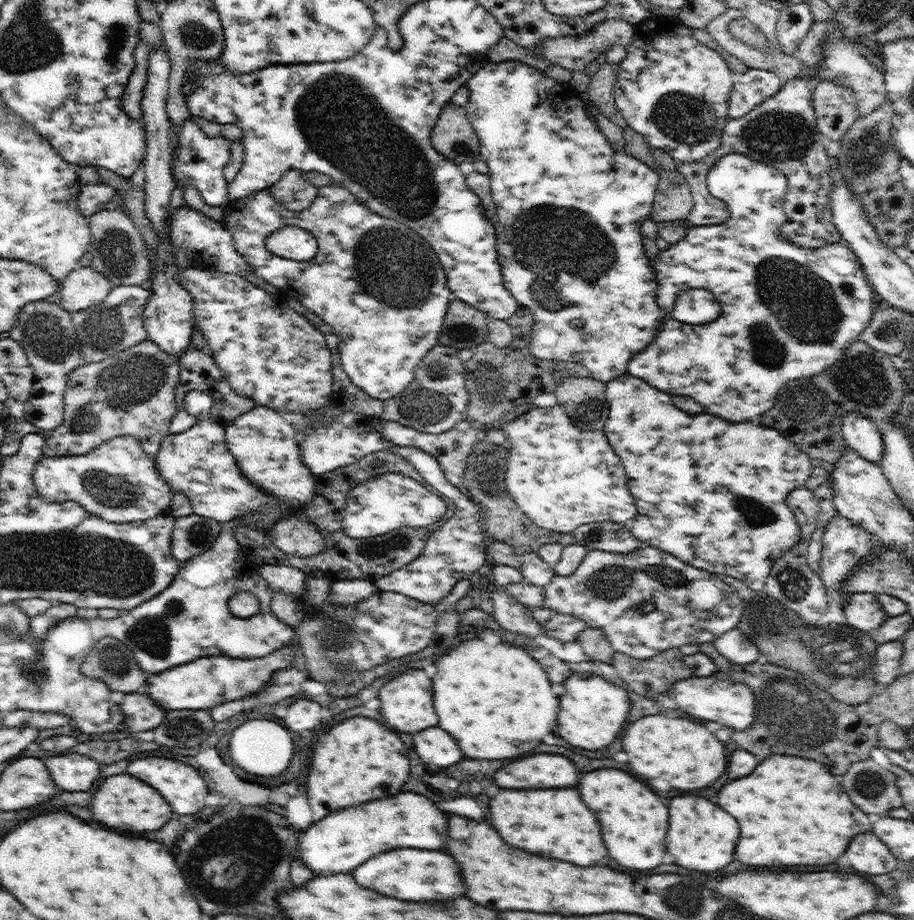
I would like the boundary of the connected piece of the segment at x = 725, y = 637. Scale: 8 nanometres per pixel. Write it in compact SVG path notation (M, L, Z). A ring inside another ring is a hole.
M737 626L728 629L722 636L713 640L716 650L735 664L748 664L762 659L762 654L755 643L752 642Z

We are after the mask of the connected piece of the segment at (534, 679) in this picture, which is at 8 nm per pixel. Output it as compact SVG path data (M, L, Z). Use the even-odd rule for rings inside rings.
M474 638L458 644L448 654L440 656L438 672L434 680L434 708L440 716L440 728L444 728L450 736L454 736L456 744L468 758L516 758L530 752L542 738L556 730L556 712L558 712L558 696L552 692L552 684L544 672L544 668L524 650L516 646L488 646L486 642Z

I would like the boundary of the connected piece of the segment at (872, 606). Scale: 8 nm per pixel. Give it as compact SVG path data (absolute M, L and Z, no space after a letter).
M868 592L850 593L849 602L842 610L849 625L868 632L880 628L889 617L877 595Z

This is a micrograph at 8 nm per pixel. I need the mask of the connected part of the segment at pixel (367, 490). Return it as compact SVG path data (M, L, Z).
M398 473L372 476L355 484L347 498L342 528L356 537L382 536L400 527L422 528L440 522L446 512L446 504L438 495L428 491L421 483Z

